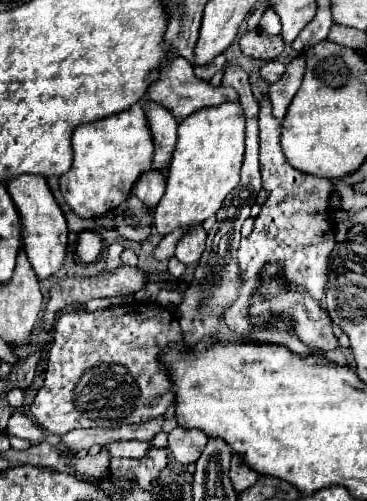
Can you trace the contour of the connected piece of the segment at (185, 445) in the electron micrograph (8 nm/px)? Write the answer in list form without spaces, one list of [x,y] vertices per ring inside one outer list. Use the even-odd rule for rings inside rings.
[[[174,428],[168,434],[168,448],[180,464],[192,464],[202,454],[206,440],[208,440],[208,436],[198,428],[192,428],[192,430]]]

